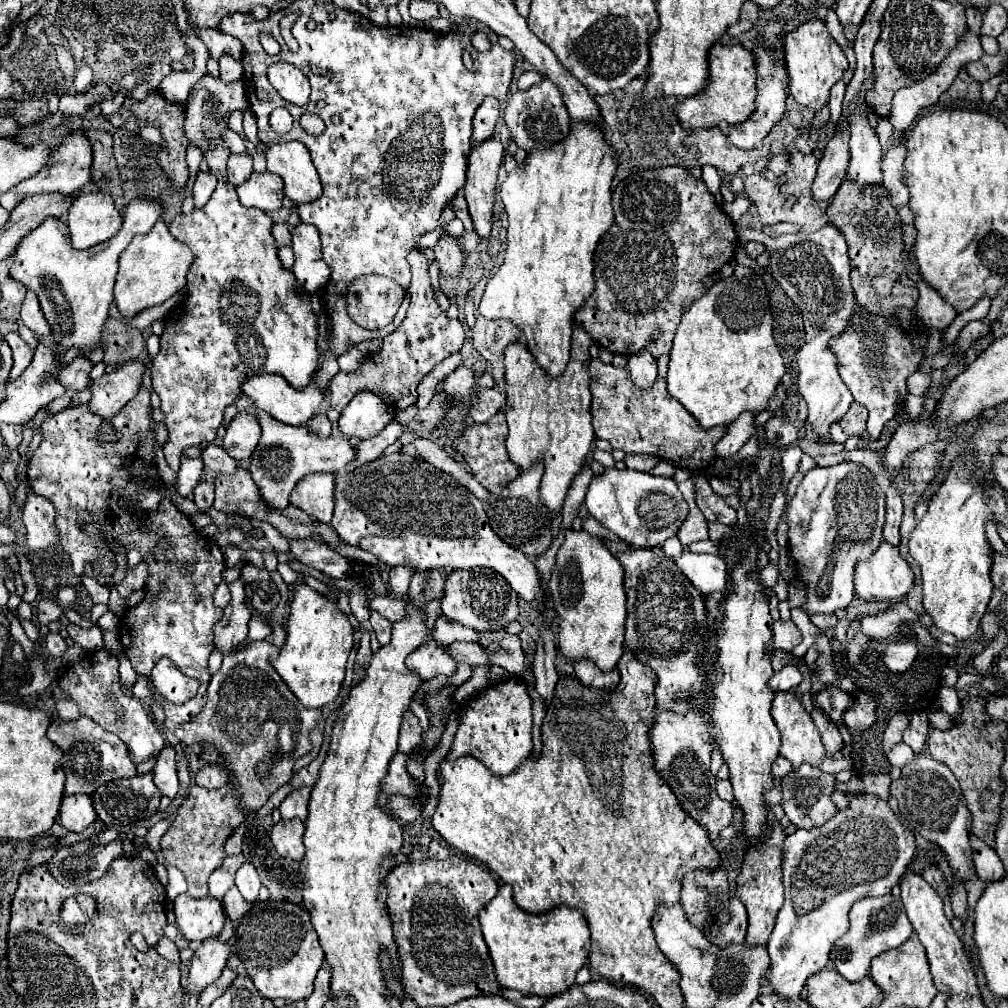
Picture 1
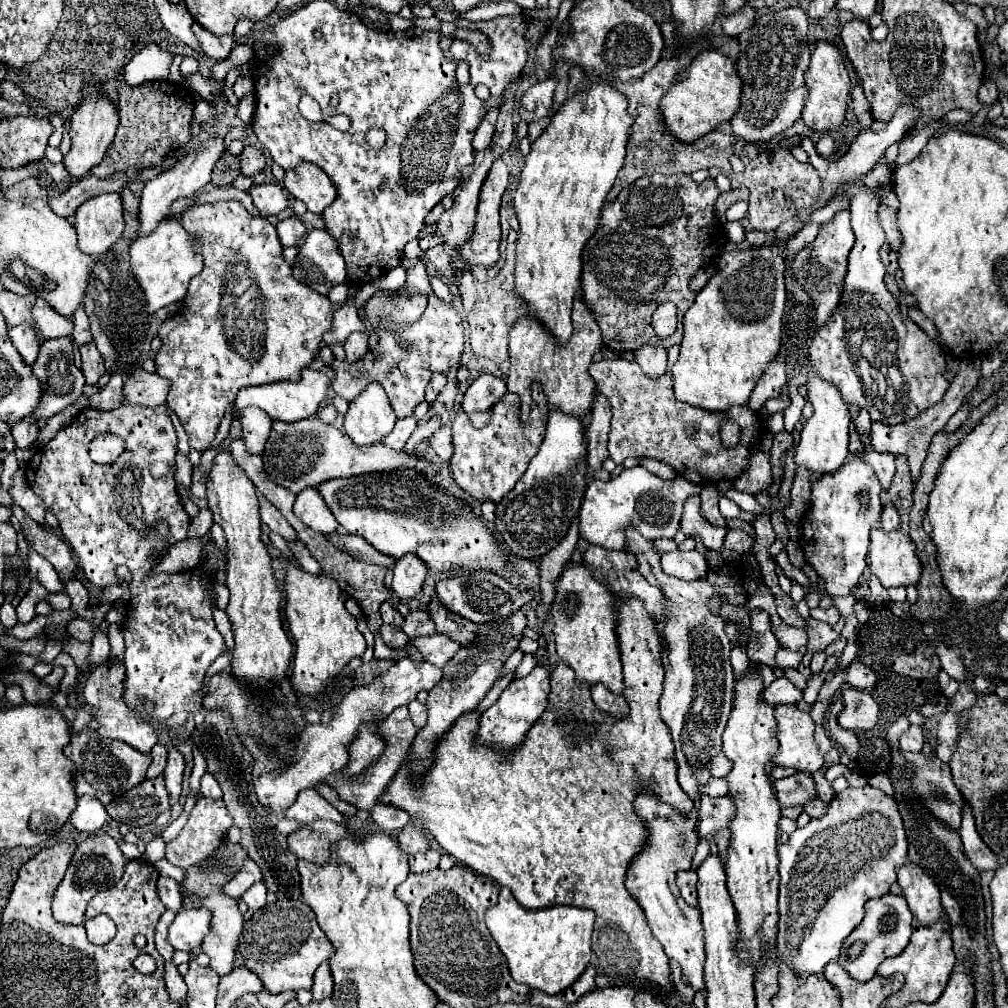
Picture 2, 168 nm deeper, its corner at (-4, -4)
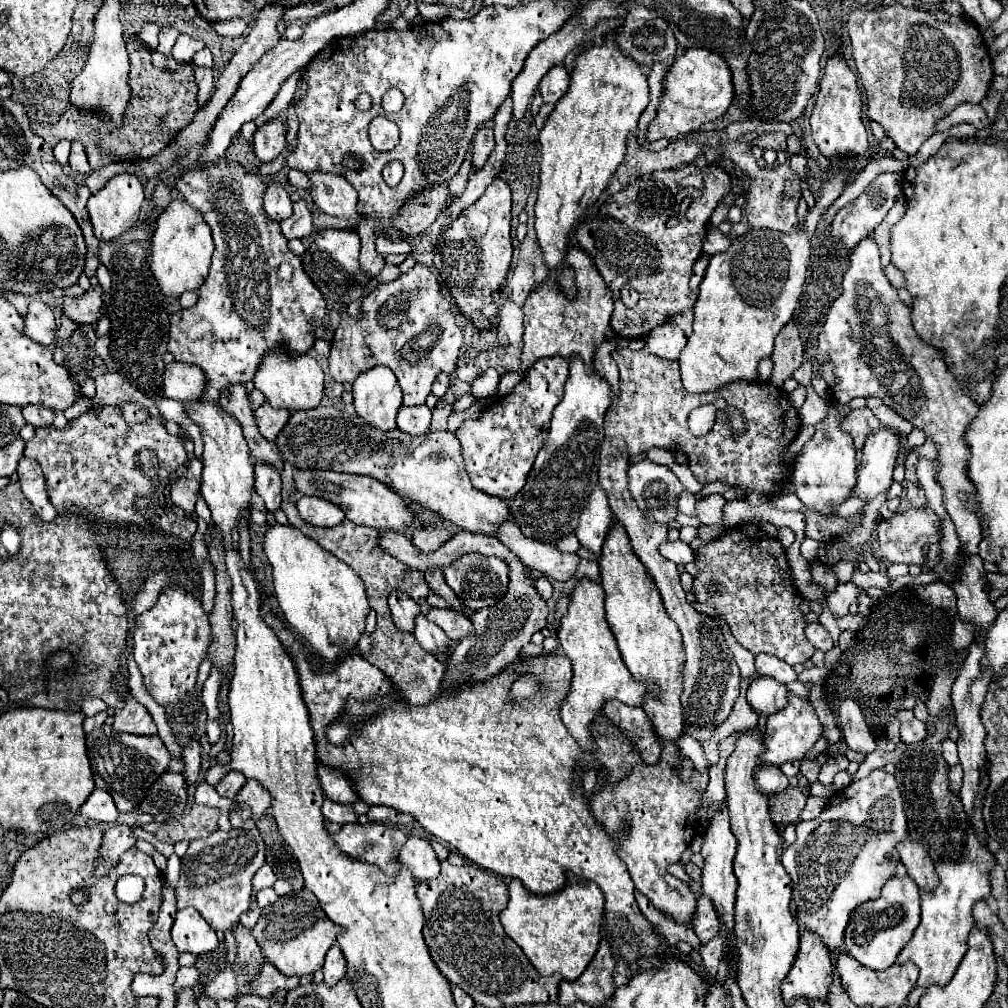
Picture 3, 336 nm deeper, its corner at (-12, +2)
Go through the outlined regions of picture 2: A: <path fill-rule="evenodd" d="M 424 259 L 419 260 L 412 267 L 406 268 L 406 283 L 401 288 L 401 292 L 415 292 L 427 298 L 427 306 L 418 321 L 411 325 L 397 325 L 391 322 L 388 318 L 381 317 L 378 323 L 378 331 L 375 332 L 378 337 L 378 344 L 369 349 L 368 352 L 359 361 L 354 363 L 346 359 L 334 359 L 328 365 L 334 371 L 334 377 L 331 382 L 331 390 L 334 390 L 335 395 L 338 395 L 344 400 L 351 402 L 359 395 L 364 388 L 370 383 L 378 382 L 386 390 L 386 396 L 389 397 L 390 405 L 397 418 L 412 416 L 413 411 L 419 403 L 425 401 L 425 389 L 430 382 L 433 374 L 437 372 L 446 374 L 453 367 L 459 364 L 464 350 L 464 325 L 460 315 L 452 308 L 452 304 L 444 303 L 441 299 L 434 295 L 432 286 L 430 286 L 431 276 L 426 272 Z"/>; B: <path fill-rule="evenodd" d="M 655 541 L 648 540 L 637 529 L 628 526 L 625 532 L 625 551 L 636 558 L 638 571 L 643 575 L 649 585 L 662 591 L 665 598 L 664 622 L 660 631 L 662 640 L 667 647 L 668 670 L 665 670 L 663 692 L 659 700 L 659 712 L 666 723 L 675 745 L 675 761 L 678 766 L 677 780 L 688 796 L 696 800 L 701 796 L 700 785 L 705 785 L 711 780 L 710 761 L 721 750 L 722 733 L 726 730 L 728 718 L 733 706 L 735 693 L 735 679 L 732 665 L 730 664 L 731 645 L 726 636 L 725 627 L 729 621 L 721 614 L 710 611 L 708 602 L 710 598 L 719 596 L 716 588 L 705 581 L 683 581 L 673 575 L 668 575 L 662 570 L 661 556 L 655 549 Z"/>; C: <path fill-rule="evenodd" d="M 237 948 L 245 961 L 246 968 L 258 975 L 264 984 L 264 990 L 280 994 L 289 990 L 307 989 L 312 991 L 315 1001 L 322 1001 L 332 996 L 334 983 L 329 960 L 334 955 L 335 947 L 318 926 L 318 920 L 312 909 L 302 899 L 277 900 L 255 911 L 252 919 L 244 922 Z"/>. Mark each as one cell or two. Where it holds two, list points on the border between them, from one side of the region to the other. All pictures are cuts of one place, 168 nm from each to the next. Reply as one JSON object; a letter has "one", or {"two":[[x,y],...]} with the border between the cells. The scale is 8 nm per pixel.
{"A":"one","B":"one","C":{"two":[[328,962],[323,961],[315,969],[312,976],[311,990]]}}

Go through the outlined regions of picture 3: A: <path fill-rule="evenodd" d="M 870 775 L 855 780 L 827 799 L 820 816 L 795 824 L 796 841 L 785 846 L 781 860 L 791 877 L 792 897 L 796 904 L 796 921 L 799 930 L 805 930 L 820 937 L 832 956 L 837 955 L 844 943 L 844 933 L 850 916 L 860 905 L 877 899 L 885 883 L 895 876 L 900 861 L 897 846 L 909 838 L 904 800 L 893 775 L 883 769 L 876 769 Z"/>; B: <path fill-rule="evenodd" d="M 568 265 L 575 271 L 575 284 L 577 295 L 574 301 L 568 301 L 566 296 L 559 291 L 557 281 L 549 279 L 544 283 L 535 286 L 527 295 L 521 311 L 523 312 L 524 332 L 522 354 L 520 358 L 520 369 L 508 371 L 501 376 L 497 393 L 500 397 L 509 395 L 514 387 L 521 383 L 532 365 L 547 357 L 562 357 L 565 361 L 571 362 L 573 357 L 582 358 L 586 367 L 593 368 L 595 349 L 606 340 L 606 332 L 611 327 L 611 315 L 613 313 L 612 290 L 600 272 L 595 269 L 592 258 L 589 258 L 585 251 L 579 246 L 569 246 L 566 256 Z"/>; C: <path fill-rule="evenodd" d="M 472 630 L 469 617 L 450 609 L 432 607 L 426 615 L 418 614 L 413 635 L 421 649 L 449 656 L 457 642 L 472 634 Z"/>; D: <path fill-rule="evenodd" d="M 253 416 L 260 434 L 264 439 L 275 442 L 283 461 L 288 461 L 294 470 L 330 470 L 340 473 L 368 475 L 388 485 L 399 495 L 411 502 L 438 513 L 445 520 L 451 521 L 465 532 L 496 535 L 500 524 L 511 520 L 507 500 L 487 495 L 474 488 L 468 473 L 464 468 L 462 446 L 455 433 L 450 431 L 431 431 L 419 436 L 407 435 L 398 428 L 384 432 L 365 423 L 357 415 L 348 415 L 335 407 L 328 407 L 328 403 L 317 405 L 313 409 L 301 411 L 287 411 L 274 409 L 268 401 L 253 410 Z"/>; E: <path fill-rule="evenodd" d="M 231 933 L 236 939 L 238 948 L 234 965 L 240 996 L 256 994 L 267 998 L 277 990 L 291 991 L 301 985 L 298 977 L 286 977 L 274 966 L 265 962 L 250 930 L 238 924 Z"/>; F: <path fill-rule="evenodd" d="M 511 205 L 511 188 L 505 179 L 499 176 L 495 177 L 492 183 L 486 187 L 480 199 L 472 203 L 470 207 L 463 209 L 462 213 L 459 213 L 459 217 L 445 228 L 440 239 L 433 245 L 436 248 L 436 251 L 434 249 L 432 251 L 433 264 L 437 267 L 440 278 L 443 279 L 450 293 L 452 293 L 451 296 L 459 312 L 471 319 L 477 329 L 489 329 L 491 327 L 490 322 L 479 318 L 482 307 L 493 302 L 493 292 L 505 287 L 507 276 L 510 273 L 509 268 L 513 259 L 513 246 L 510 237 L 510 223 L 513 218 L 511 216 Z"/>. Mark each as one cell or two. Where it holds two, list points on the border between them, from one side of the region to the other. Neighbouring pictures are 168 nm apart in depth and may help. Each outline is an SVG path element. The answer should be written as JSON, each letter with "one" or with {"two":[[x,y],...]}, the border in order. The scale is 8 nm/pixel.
{"A":"one","B":"one","C":{"two":[[425,615],[428,620],[434,622],[456,642]]},"D":{"two":[[291,412],[285,424],[276,435],[275,441]]},"E":{"two":[[264,961],[259,971],[248,982],[249,993]]},"F":"one"}

